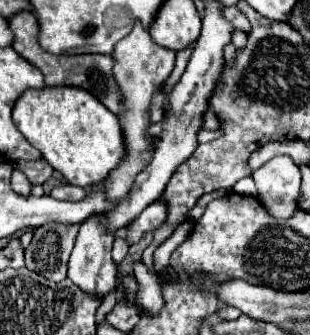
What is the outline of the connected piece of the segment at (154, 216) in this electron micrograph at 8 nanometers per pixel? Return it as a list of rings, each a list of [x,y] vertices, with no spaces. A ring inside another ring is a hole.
[[[158,199],[158,201],[154,201],[152,205],[148,205],[148,207],[132,221],[132,225],[130,225],[130,235],[128,235],[126,241],[128,241],[130,245],[136,243],[136,241],[142,237],[142,233],[158,229],[158,227],[164,223],[164,219],[166,219],[166,205],[164,205],[162,199]]]

